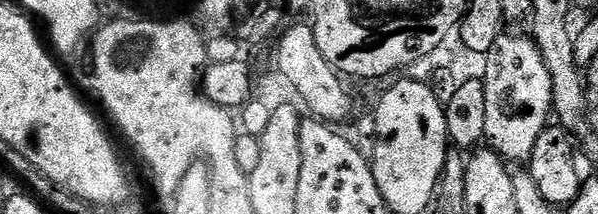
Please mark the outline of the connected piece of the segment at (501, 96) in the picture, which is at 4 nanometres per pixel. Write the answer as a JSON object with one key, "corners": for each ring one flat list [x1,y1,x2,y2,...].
{"corners":[[506,31,501,34,499,39,495,39,495,43,489,48,488,53,484,54,483,61,485,61,485,74,483,74,483,80,485,83,485,90,487,91,487,127,485,128,485,141,488,148,493,152,498,153,506,162,509,163,525,163,528,162,530,156,535,151,535,143,539,139,539,135,551,121,551,114,553,113,553,92,551,91,551,74,547,71,547,63,543,61,543,55,537,42,533,40,532,36,525,35,520,37,517,33,512,31]]}

